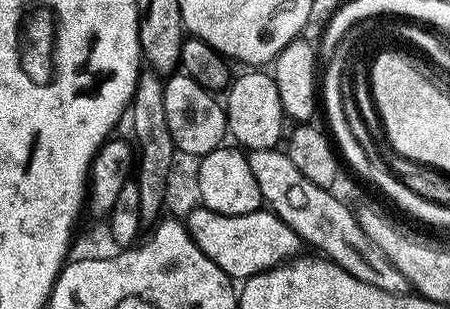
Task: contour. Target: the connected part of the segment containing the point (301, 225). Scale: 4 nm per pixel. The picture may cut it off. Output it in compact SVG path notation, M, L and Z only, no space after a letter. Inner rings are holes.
M281 148L251 149L248 156L252 175L256 175L256 183L262 192L263 202L268 206L270 212L275 213L284 223L288 223L288 227L292 227L292 231L296 231L296 235L303 243L314 248L311 250L317 251L327 261L335 261L341 269L348 271L356 279L360 279L364 283L372 283L372 287L380 287L380 291L411 292L408 279L404 279L404 275L400 275L400 271L396 271L396 267L392 267L392 263L388 263L388 259L384 259L384 251L380 251L380 247L376 247L368 239L368 235L364 235L355 210L349 209L334 194L334 191L312 183L312 179L304 179L302 172L297 169L296 163L292 163L292 159Z

